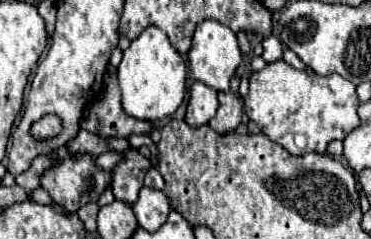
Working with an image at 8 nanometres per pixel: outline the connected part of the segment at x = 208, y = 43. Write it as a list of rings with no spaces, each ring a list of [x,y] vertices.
[[[205,19],[197,25],[189,49],[189,69],[193,79],[217,89],[217,91],[229,91],[229,79],[233,77],[235,69],[241,63],[241,51],[237,43],[237,35],[227,27],[221,25],[215,19]]]

